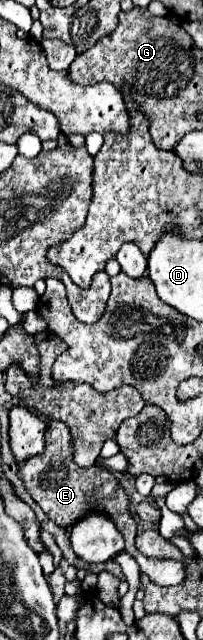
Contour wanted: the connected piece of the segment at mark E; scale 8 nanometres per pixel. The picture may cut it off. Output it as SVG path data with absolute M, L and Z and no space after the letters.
M49 422L45 442L47 442L45 452L21 464L19 476L23 478L27 492L43 508L47 518L67 528L71 526L71 522L75 522L75 518L81 518L81 514L87 514L91 506L99 506L99 510L107 510L111 518L115 518L115 526L119 526L119 532L125 536L125 550L135 558L141 570L151 578L151 582L159 586L179 584L185 578L181 562L155 560L155 558L143 556L135 546L137 520L129 512L129 494L123 490L123 486L121 486L121 498L113 498L119 490L119 480L115 478L115 474L101 466L91 466L91 468L77 466L73 460L73 438L71 438L69 428L63 422Z

